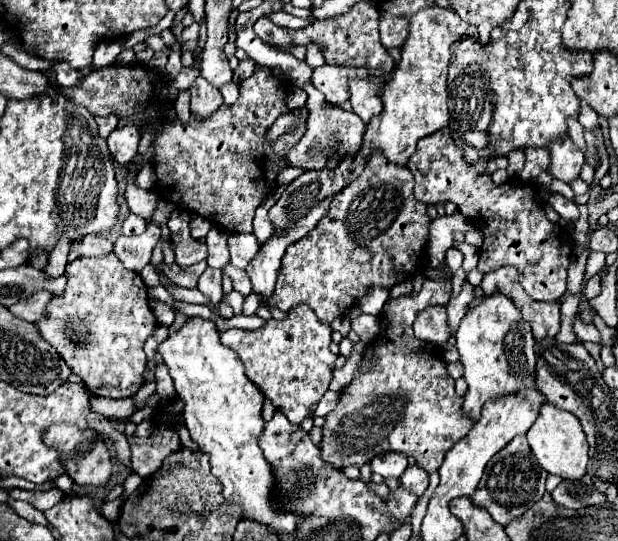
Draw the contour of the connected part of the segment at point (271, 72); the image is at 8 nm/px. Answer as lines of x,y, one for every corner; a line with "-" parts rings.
112,64
104,66
98,70
92,70
80,84
76,84
72,90
58,86
58,90
68,98
68,102
76,102
84,106
92,116
118,116
120,120
128,120
134,114
144,114
144,122
138,124
142,132
152,134
152,168
156,174
156,192
160,198
168,198
174,206
180,206
184,210
192,210
200,214
202,218
208,218
210,222
216,222
220,228
228,232
252,232
252,218
256,208
260,206
262,198
270,196
270,192
276,188
276,176
278,170
284,168
284,154
290,146
294,146
300,136
304,134
306,126
298,126
292,132
284,134
280,140
274,144
266,142
266,132
274,124
274,120
282,114
288,112
288,106
284,102
286,92
288,92
288,82
282,76
278,68
268,68
268,66
258,66
254,74
240,84
240,96
232,106
220,106
212,116
208,118
196,118
194,114
190,116
188,124
182,124
178,118
166,120
168,112
174,112
172,104
174,98
168,98
166,92
166,82
160,72
148,68
146,64
132,64
132,66
122,66
122,64

